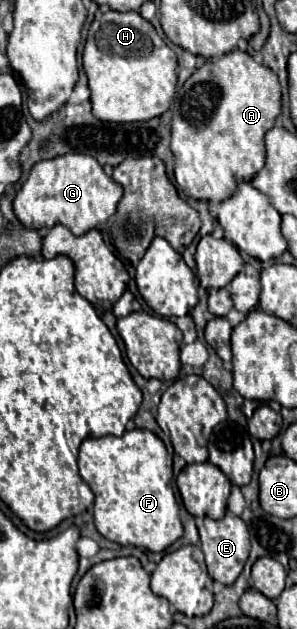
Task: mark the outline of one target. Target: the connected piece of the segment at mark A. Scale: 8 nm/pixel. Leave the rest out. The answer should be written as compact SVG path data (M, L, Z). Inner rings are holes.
M234 49L216 61L206 61L196 69L184 87L176 93L172 103L172 153L176 161L176 183L178 187L194 199L206 201L224 201L234 193L240 181L250 181L262 167L266 159L264 135L274 127L276 117L280 115L280 83L278 75L256 63L248 53Z

